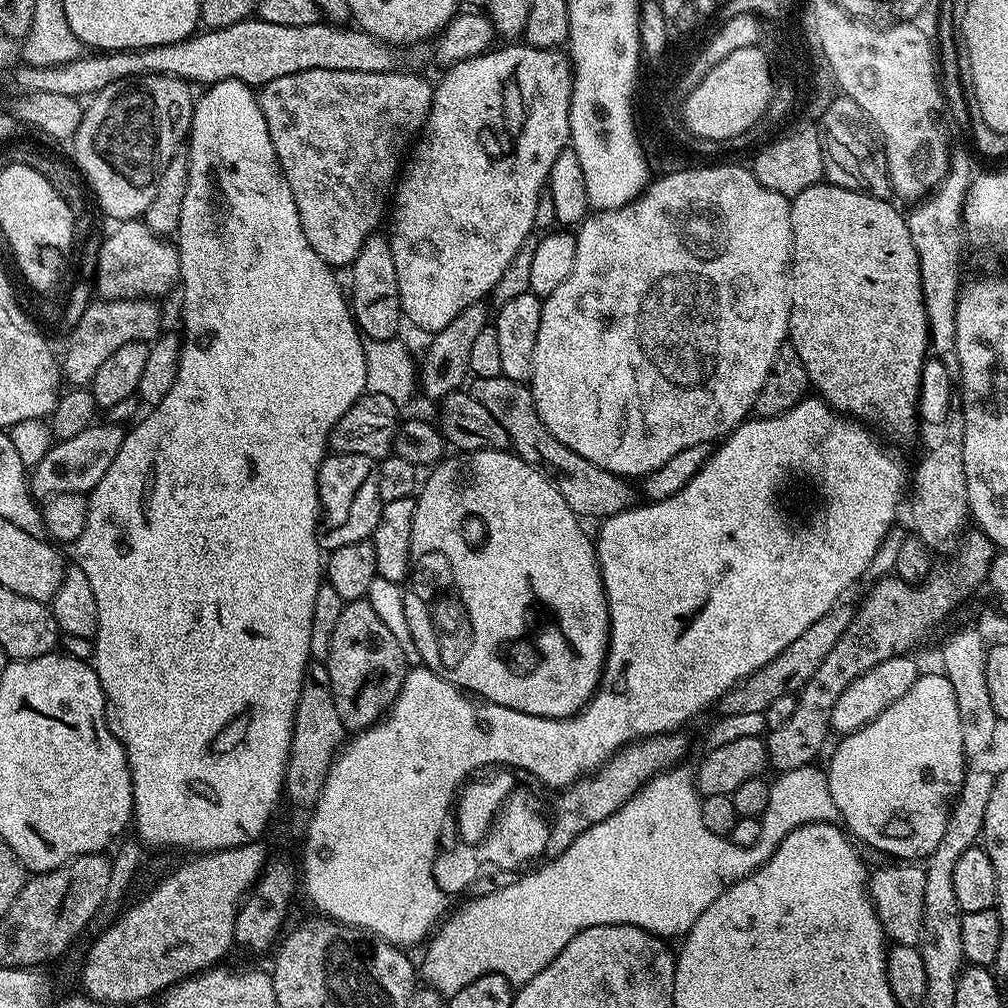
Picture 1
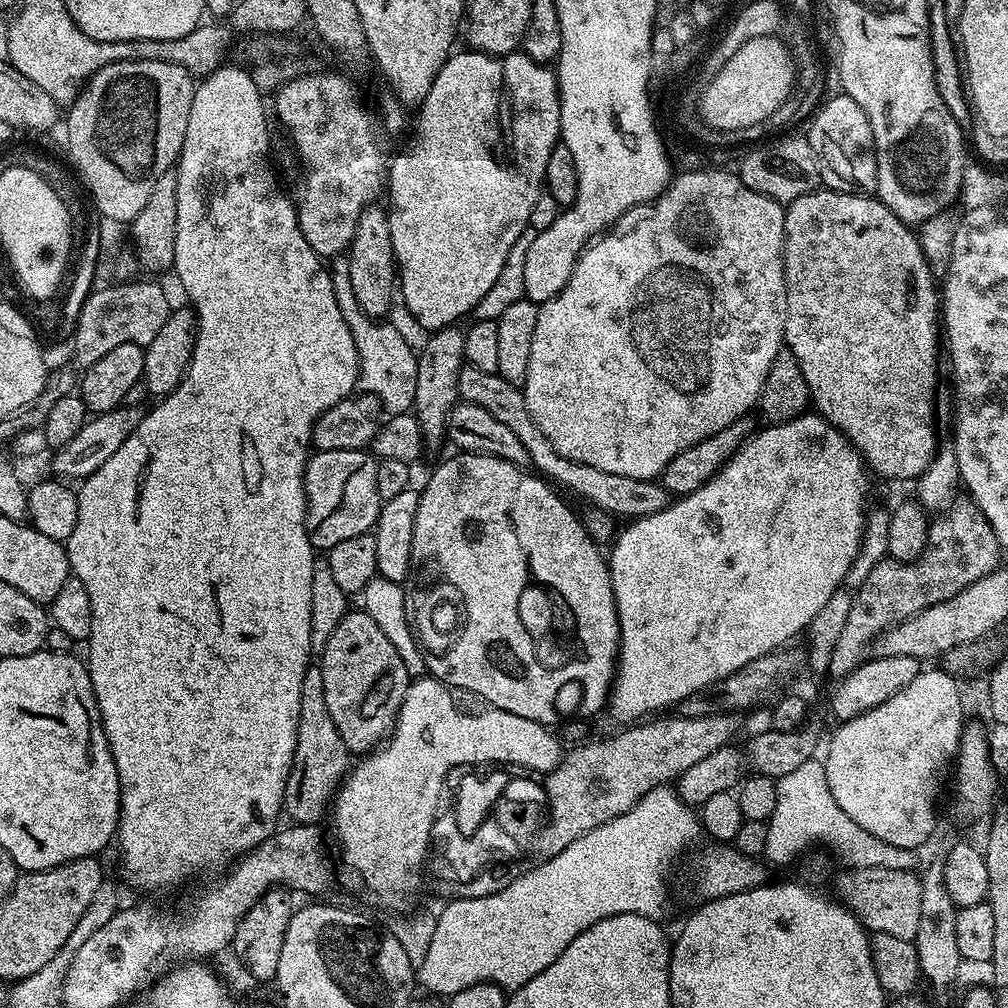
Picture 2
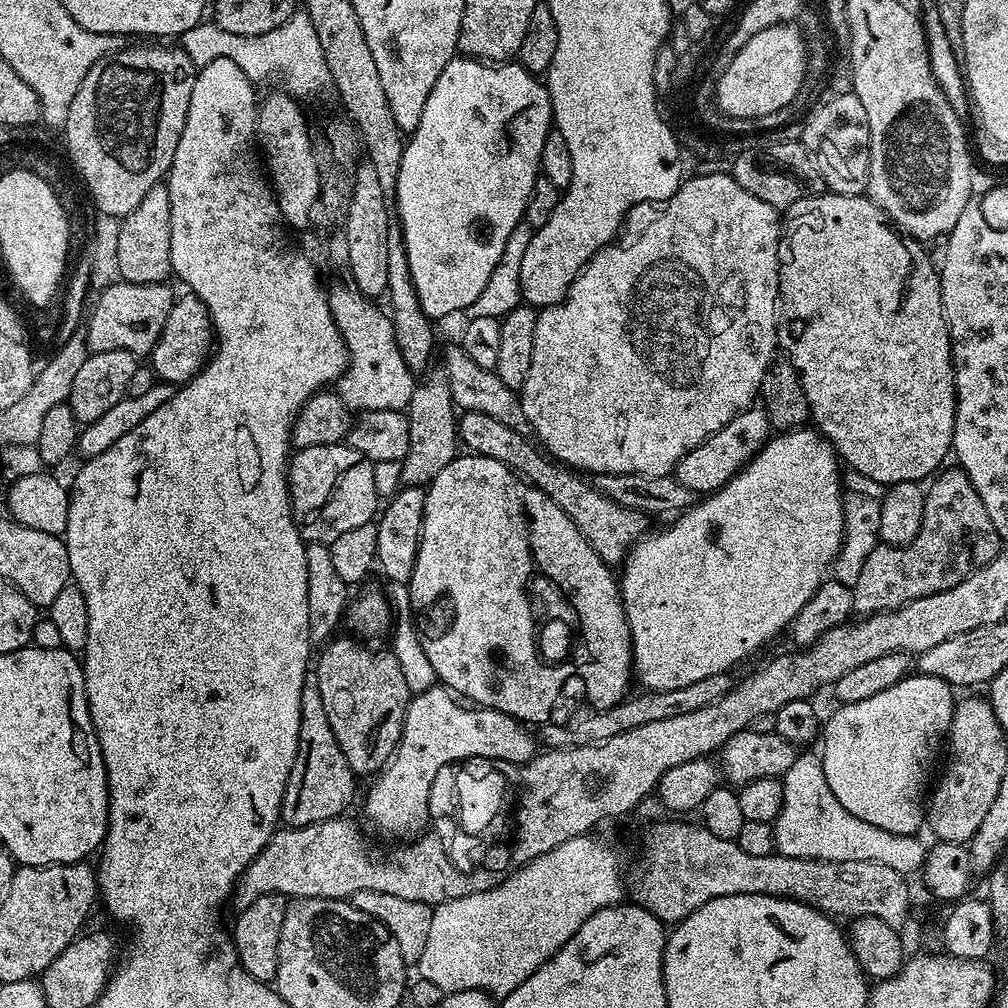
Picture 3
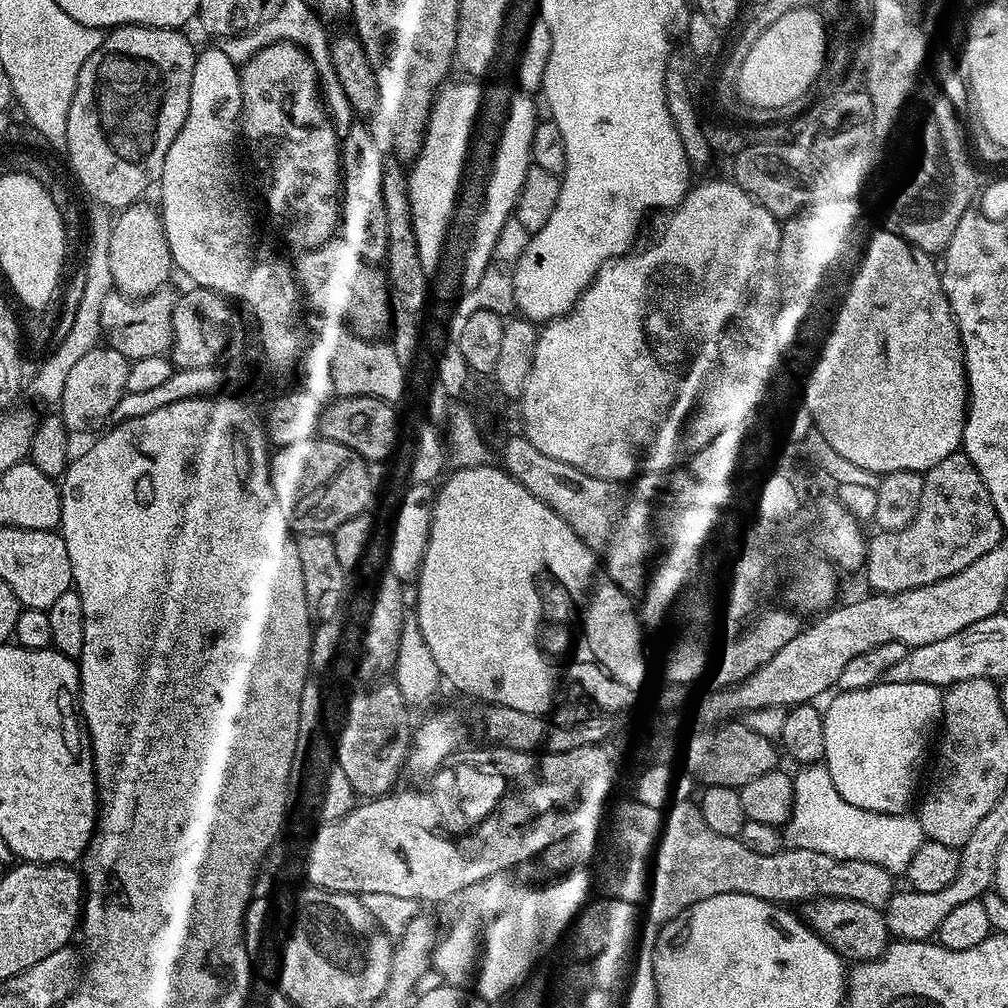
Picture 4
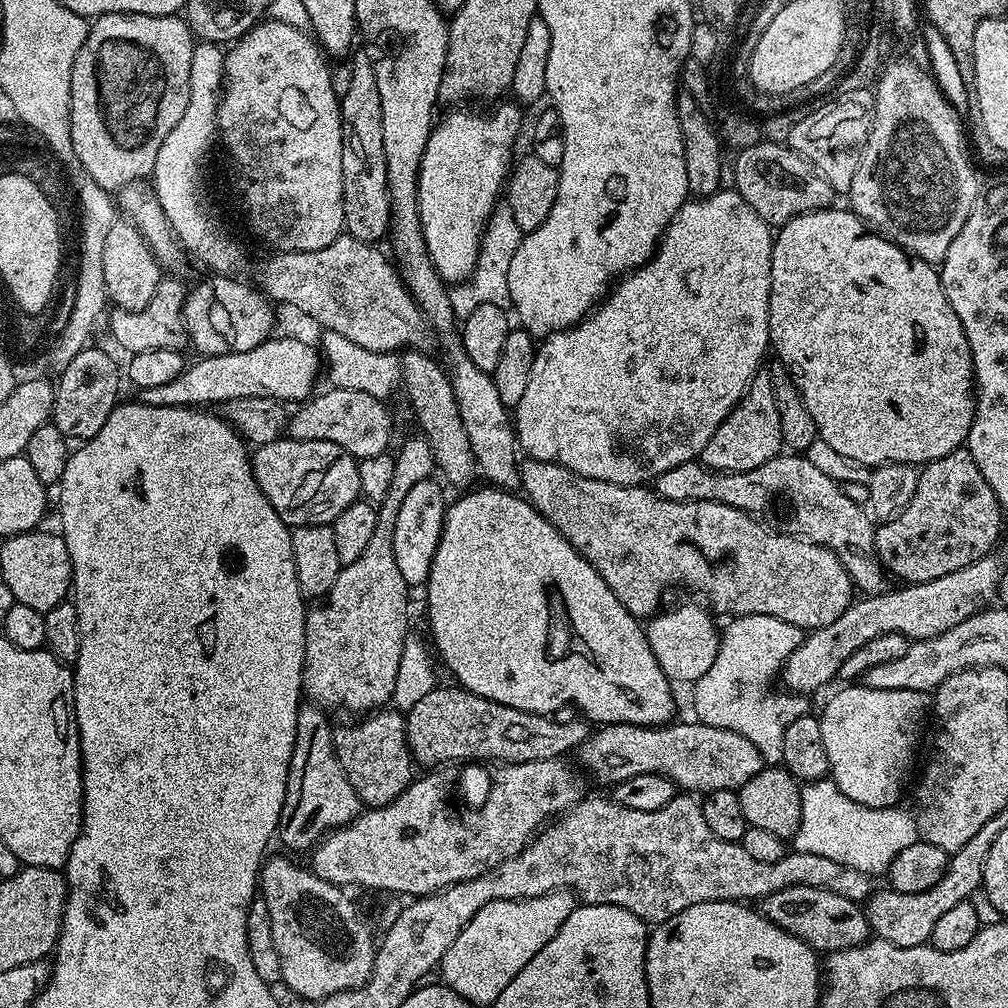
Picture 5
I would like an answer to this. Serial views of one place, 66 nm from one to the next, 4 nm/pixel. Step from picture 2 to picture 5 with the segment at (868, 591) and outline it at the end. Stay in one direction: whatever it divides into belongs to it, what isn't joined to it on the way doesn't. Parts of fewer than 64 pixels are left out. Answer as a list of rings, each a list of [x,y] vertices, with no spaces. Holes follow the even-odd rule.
[[[957,450],[931,460],[919,469],[919,473],[918,486],[907,506],[894,519],[881,523],[875,529],[875,555],[883,567],[888,572],[892,571],[900,579],[897,581],[905,585],[925,584],[978,562],[993,551],[992,547],[1000,536],[1000,503],[968,451]]]

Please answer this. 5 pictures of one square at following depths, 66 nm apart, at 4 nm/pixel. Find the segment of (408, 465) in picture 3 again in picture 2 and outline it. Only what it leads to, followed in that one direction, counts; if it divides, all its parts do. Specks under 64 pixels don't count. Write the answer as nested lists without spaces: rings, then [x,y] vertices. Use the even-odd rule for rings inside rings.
[[[449,326],[447,328],[437,328],[431,333],[432,336],[424,344],[424,349],[419,349],[417,360],[417,386],[415,387],[413,409],[418,426],[424,435],[425,445],[429,449],[436,448],[440,444],[440,439],[445,439],[448,431],[448,416],[452,413],[452,407],[461,399],[460,395],[460,371],[465,368],[464,358],[464,335],[465,329],[460,326]]]

